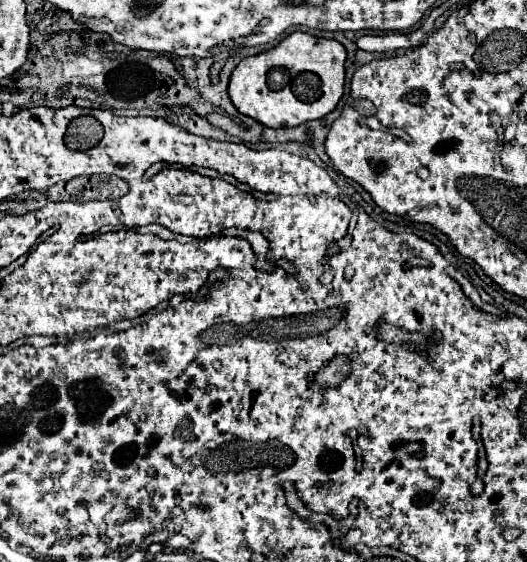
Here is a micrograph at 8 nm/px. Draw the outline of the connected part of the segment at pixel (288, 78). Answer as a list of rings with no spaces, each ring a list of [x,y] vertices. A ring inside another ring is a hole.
[[[291,33],[273,49],[243,59],[231,75],[229,97],[239,113],[265,127],[295,127],[331,113],[343,97],[345,47],[333,39]]]

